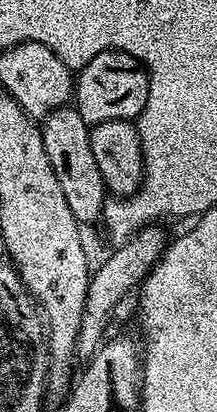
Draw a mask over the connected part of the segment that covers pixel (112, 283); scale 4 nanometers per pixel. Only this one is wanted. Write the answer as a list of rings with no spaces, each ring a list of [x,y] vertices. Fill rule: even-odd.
[[[150,223],[144,229],[138,229],[128,238],[127,243],[121,243],[117,250],[102,263],[96,266],[95,272],[89,278],[87,287],[87,303],[83,307],[83,319],[77,336],[76,356],[88,359],[96,353],[97,348],[106,340],[105,328],[109,325],[109,316],[117,309],[117,304],[144,280],[153,264],[159,260],[167,244],[167,237],[157,230],[156,224]]]

